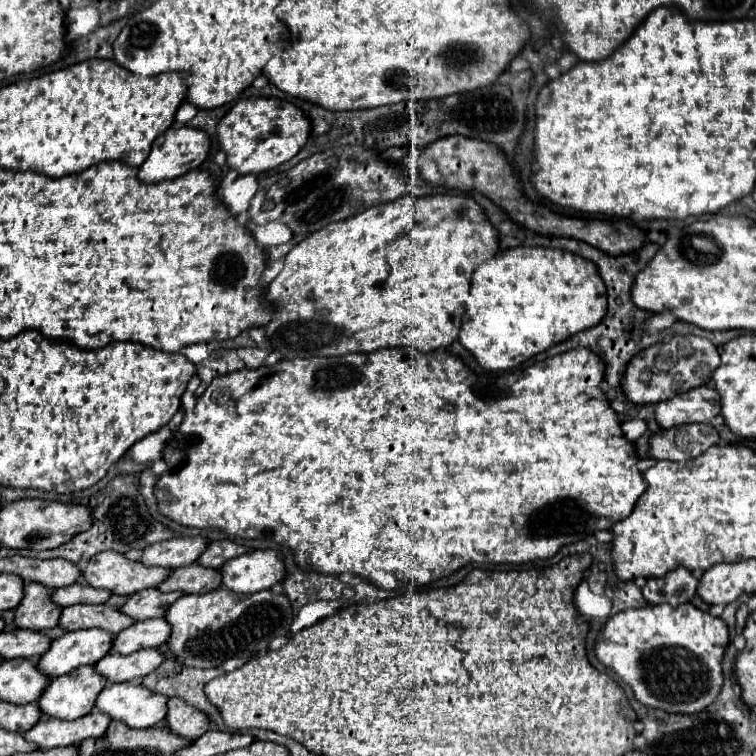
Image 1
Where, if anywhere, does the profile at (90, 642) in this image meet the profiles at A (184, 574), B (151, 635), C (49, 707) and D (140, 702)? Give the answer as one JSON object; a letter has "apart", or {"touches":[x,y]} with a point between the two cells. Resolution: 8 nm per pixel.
{"A":"apart","B":{"touches":[112,643]},"C":{"touches":[73,670]},"D":"apart"}

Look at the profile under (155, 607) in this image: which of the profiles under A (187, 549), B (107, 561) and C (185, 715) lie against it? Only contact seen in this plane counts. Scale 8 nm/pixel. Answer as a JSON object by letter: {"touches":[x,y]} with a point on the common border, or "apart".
{"A":"apart","B":{"touches":[142,589]},"C":"apart"}

